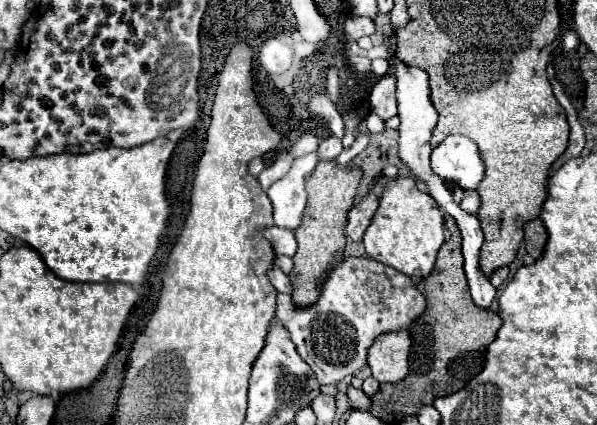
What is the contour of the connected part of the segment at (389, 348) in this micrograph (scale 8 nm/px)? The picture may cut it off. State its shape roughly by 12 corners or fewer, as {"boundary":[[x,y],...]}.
{"boundary":[[406,330],[376,336],[368,366],[380,384],[408,374]]}

